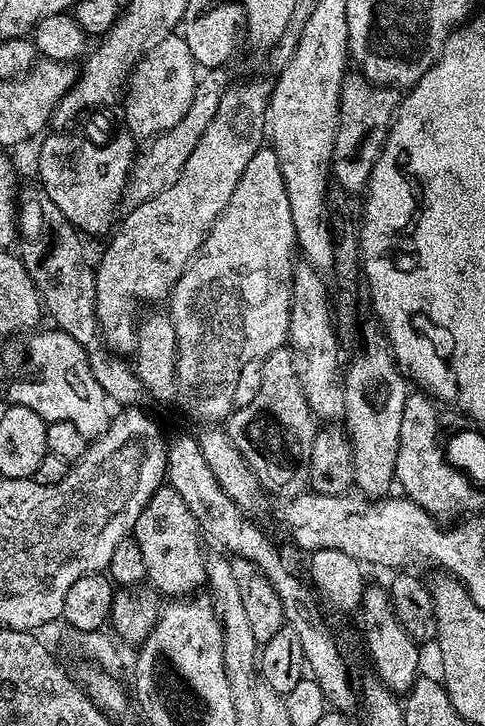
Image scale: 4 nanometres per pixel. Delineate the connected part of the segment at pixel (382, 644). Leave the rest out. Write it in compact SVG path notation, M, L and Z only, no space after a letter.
M365 587L360 599L359 616L360 628L364 631L364 644L372 655L373 666L376 667L375 679L393 694L408 693L421 675L420 652L416 649L419 648L417 641L410 639L406 630L398 622L392 610L392 600L388 597L387 587Z

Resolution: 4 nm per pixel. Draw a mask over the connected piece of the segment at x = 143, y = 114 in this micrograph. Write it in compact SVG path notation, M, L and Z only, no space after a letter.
M183 35L163 36L156 47L132 69L126 81L126 91L122 96L123 127L141 142L169 132L184 120L185 114L190 110L197 79L198 65L190 54L190 46L186 46Z

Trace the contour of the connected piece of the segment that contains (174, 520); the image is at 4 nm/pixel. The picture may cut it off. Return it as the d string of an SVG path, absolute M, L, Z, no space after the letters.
M169 486L157 488L141 510L134 529L136 545L138 550L142 550L144 575L157 593L168 595L168 598L180 598L205 587L208 579L206 552L200 549L200 535L200 525L179 494Z

